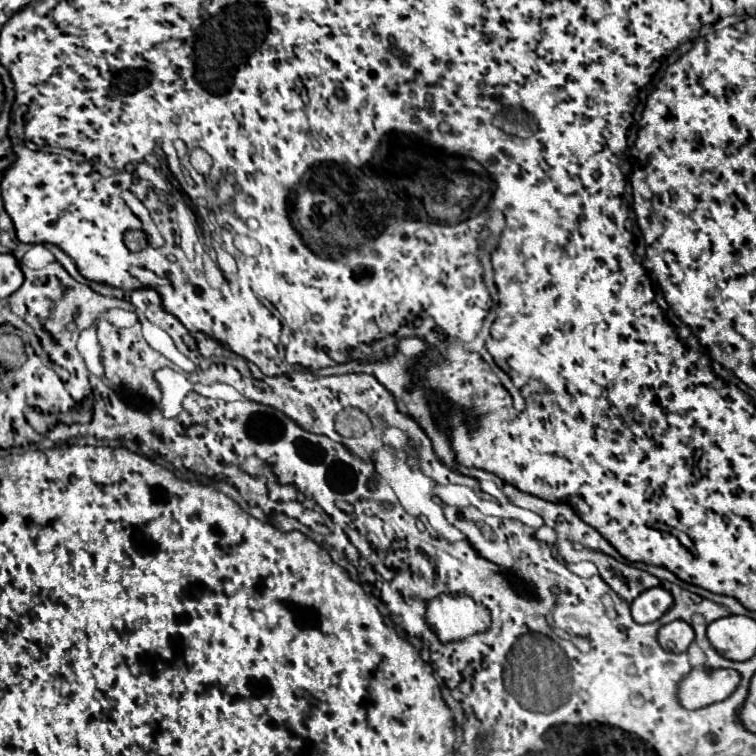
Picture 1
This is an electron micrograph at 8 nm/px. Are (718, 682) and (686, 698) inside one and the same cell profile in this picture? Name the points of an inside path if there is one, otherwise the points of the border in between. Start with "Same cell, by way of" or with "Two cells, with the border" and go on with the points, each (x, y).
Same cell, by way of (703, 693)

